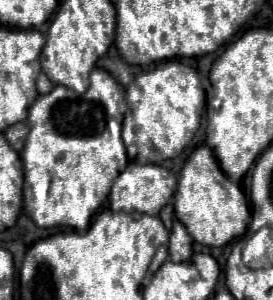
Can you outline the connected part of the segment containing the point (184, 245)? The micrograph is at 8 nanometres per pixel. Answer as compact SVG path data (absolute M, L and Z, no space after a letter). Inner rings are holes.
M174 220L174 226L170 232L168 254L170 254L172 262L184 262L192 256L192 238L178 220Z

